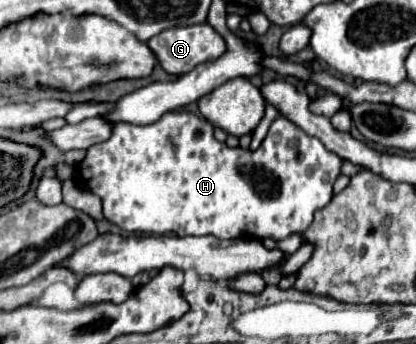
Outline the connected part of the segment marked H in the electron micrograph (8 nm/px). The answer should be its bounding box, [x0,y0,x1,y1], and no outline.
[77,111,343,241]

